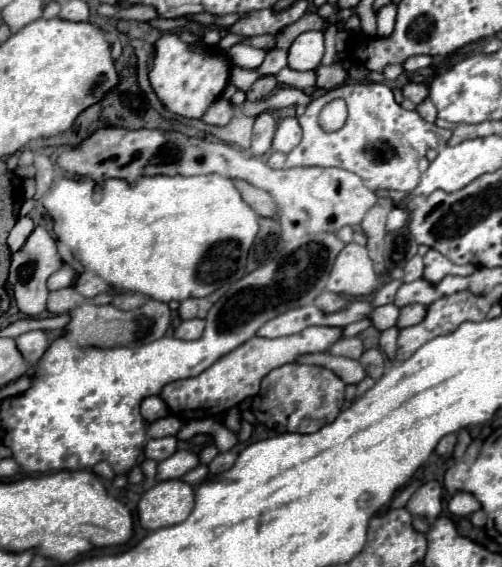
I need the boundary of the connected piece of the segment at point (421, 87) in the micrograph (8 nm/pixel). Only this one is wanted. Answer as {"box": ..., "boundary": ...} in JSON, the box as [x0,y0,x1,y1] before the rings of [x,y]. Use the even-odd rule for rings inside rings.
{"box":[402,83,428,105],"boundary":[[[408,83],[402,87],[404,97],[410,99],[414,105],[420,105],[424,99],[428,99],[428,87],[424,83]]]}

